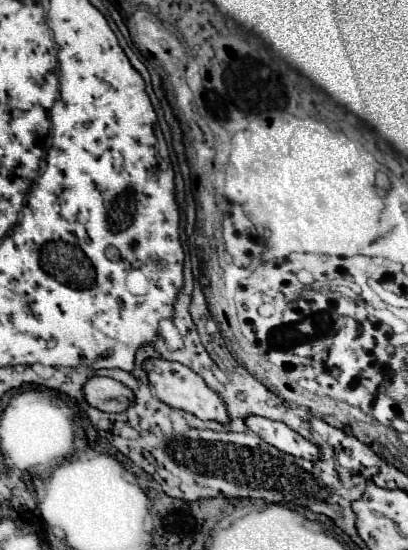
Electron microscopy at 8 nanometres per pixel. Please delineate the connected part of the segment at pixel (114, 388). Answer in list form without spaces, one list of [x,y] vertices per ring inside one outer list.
[[[89,377],[83,387],[83,397],[91,407],[105,413],[125,411],[133,403],[133,393],[109,377]]]

